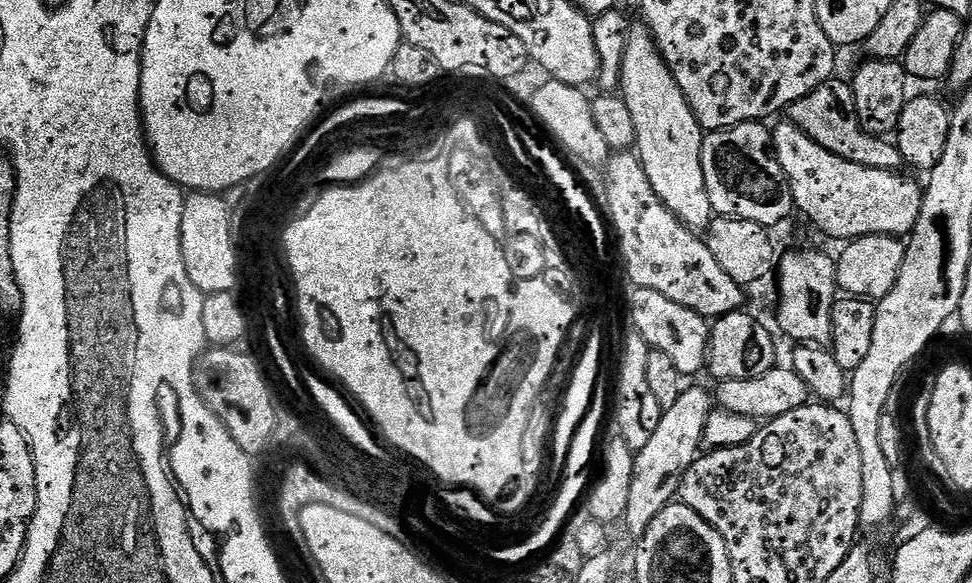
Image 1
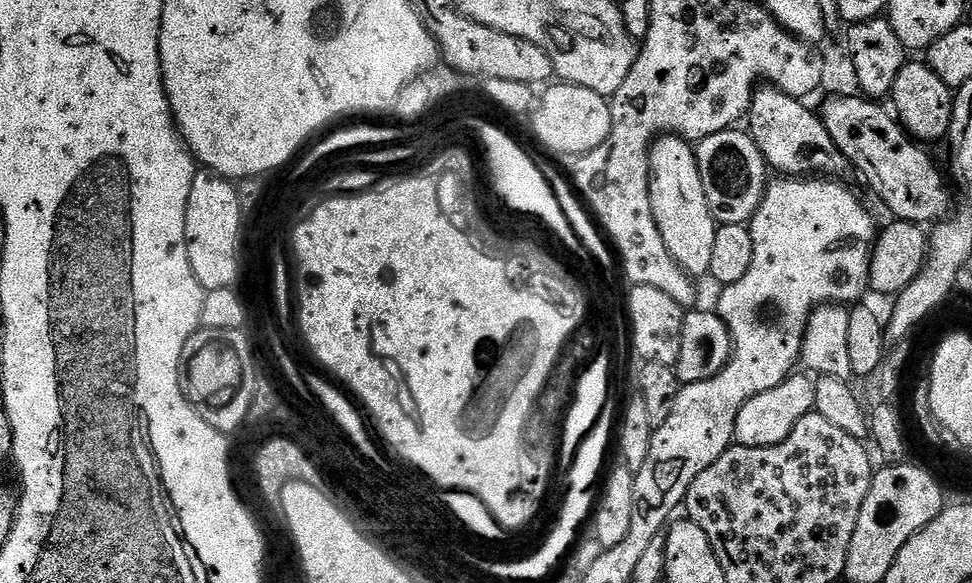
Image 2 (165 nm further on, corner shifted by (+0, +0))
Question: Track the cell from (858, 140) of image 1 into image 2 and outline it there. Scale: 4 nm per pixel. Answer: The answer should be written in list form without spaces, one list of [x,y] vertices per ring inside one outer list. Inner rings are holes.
[[[860,94],[850,97],[829,95],[826,100],[828,101],[826,101],[821,108],[818,108],[820,120],[826,126],[826,134],[830,134],[830,138],[834,142],[834,146],[838,146],[838,150],[846,159],[848,159],[849,165],[851,165],[853,169],[857,168],[857,170],[860,171],[861,178],[864,179],[870,187],[872,187],[873,194],[876,195],[877,198],[880,199],[881,202],[893,212],[891,215],[895,217],[895,219],[905,220],[911,224],[919,224],[921,226],[932,226],[949,215],[950,207],[948,208],[948,192],[946,189],[944,189],[943,174],[936,169],[935,162],[928,157],[928,152],[926,149],[924,149],[927,147],[921,146],[919,143],[917,143],[917,141],[913,140],[912,137],[904,131],[899,119],[897,119],[897,117],[893,115],[893,113],[889,111],[887,107],[885,107],[886,109],[883,108],[885,106],[883,103],[867,99]]]

